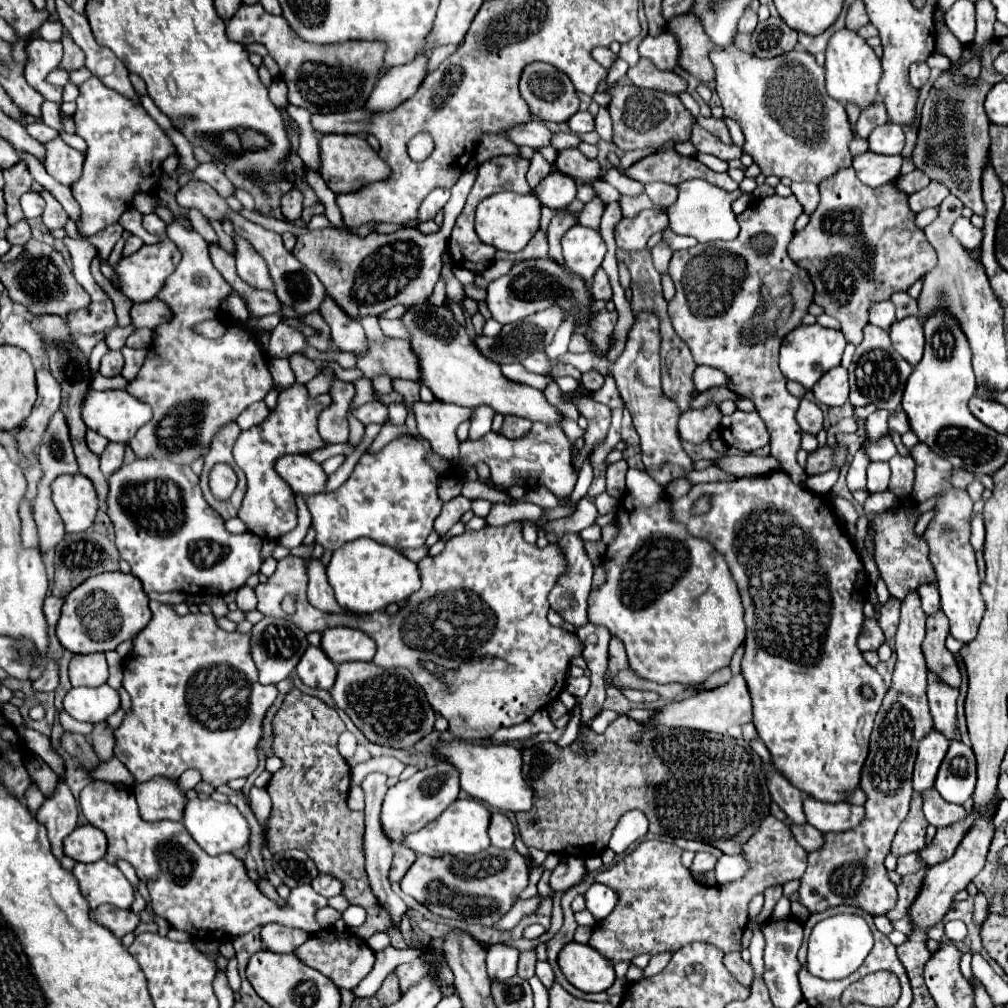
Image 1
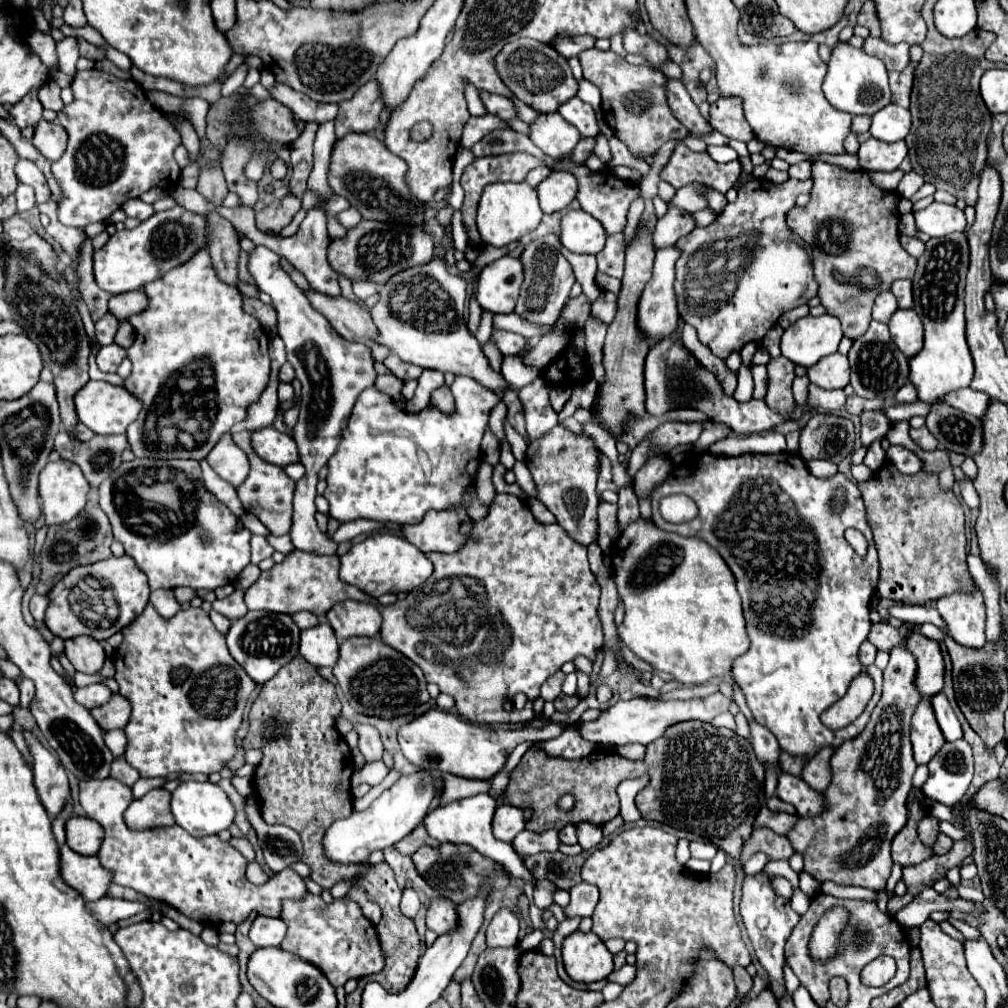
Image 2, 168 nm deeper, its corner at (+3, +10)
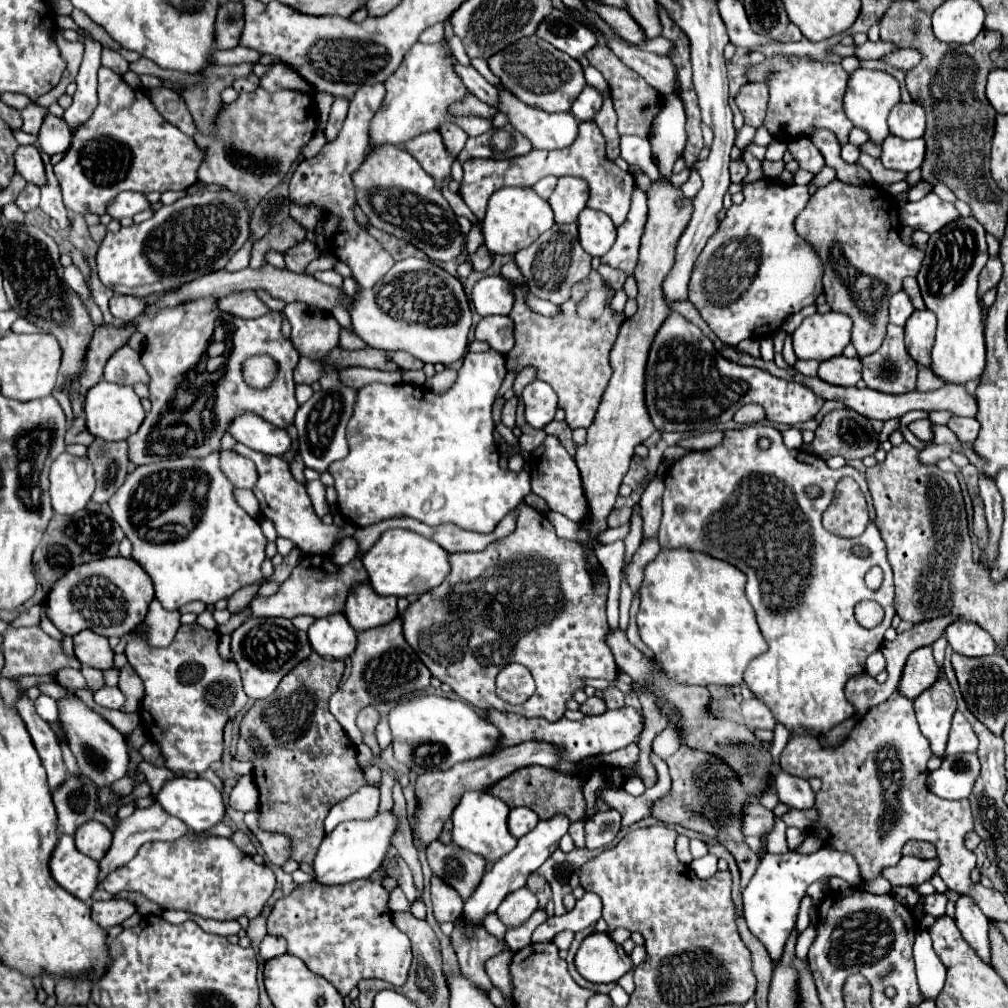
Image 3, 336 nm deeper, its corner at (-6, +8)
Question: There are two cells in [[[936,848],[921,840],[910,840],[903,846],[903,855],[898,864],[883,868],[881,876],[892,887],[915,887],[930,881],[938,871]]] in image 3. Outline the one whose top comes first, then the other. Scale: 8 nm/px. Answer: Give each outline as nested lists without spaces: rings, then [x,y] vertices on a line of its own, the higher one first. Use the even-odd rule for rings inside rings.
[[[910,840],[903,846],[903,855],[916,856],[923,859],[936,859],[937,852],[933,844],[921,840]]]
[[[901,856],[894,866],[883,868],[881,876],[890,882],[892,887],[915,887],[930,881],[938,871],[937,859],[923,859],[916,856]]]

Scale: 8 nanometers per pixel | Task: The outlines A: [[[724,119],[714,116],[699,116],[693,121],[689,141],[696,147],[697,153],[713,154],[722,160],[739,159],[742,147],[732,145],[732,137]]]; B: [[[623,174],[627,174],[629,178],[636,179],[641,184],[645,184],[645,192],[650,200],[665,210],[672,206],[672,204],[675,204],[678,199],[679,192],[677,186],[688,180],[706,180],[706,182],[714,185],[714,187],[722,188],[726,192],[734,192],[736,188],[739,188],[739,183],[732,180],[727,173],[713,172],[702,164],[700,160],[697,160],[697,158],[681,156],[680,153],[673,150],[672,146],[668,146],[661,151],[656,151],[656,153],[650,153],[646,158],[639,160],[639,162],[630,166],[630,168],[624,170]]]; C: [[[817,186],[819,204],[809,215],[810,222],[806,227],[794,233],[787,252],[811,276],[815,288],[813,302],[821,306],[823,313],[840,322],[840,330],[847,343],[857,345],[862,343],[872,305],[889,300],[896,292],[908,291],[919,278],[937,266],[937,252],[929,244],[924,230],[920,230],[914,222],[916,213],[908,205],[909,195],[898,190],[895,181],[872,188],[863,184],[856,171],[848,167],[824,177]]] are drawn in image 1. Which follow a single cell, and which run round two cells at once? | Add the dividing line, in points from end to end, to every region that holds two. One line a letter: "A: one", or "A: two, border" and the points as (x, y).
A: two, border (696, 120), (722, 142), (731, 145)
B: two, border (645, 185), (651, 181), (661, 181), (676, 187)
C: one

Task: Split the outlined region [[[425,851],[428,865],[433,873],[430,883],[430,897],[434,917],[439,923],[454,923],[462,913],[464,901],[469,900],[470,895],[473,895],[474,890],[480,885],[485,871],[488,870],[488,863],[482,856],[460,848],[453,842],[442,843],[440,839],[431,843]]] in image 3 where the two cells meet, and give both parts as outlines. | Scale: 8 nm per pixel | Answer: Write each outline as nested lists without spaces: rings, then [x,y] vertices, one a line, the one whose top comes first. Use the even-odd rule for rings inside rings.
[[[440,839],[425,851],[433,875],[454,888],[463,901],[469,900],[488,870],[486,860],[453,842],[442,843]]]
[[[433,875],[430,883],[430,897],[433,904],[433,913],[436,921],[452,922],[457,921],[461,915],[464,901],[444,880]]]

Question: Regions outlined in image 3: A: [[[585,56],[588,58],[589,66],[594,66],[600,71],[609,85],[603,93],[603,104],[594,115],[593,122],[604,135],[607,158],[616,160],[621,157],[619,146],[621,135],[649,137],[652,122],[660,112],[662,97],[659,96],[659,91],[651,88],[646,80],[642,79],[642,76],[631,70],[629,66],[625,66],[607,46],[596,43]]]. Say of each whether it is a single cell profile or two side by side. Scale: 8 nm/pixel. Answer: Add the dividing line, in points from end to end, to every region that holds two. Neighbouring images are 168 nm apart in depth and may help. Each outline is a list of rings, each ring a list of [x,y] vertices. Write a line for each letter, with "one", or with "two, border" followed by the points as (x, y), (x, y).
A: two, border (609, 87), (616, 115), (616, 130), (620, 135)

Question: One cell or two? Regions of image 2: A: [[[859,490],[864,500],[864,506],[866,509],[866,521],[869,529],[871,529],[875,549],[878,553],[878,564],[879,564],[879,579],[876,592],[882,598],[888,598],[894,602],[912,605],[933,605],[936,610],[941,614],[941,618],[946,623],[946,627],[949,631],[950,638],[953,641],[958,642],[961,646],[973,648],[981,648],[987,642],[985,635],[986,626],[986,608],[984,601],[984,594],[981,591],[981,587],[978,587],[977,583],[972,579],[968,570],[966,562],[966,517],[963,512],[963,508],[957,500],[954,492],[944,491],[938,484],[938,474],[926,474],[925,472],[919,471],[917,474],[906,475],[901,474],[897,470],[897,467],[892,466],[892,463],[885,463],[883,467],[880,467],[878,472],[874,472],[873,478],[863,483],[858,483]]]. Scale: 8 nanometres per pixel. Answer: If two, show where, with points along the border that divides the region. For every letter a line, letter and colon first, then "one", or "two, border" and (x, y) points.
A: two, border (973, 580), (969, 591), (948, 593), (939, 597), (932, 604)

